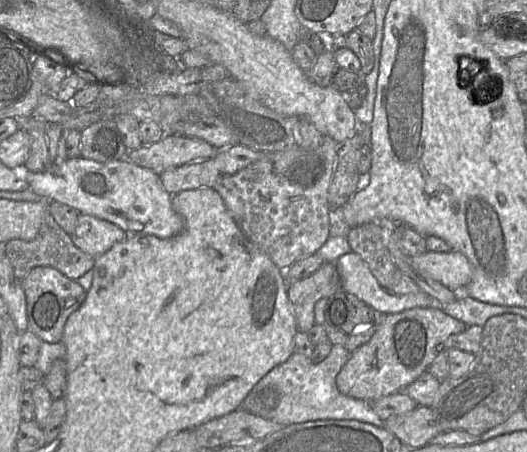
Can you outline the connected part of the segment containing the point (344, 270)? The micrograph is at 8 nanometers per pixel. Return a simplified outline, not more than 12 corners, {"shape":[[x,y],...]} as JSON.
{"shape":[[357,253],[335,265],[341,290],[378,315],[440,306],[424,291],[383,289]]}

